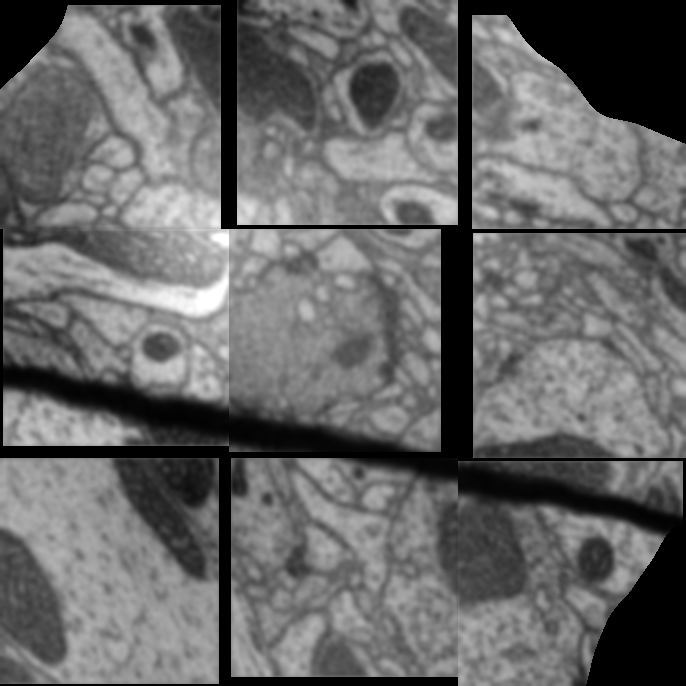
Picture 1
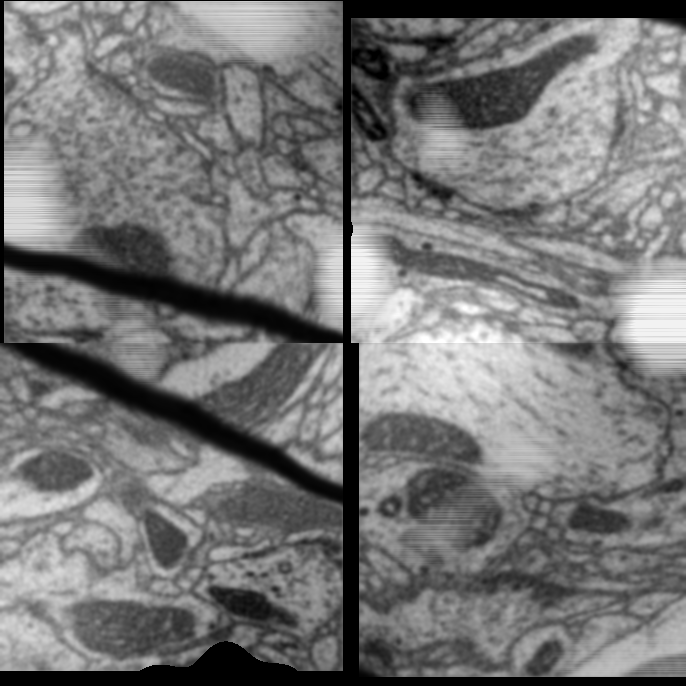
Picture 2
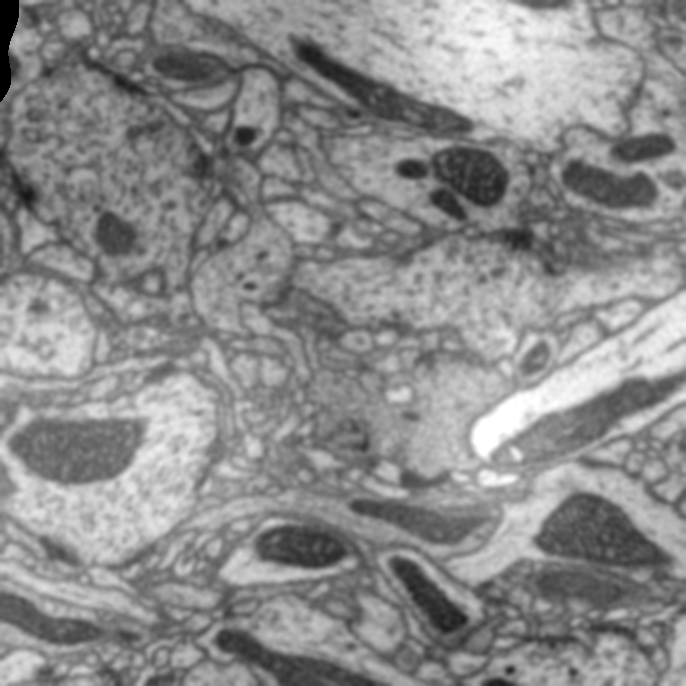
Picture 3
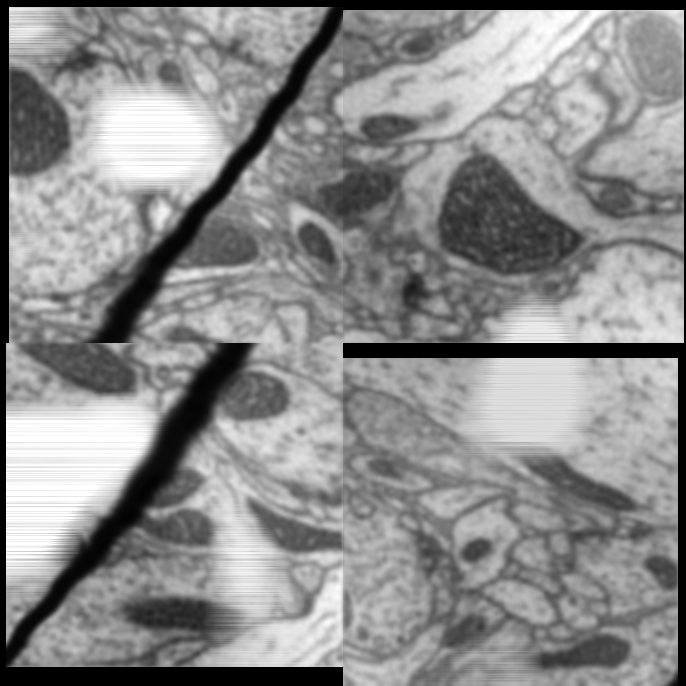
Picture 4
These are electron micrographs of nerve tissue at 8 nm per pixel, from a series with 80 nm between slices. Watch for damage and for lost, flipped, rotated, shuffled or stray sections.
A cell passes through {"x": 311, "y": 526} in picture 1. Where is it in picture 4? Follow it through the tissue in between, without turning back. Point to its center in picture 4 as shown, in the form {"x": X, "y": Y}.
{"x": 530, "y": 552}

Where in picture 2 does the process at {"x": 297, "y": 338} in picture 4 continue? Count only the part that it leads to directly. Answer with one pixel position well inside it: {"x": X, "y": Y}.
{"x": 114, "y": 513}

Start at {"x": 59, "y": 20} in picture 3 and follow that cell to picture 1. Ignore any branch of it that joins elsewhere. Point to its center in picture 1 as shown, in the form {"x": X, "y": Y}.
{"x": 476, "y": 543}

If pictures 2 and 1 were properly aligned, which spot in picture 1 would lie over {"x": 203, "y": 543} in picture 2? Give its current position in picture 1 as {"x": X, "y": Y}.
{"x": 341, "y": 75}

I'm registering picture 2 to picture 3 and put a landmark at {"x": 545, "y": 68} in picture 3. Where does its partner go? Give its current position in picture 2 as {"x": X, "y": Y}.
{"x": 553, "y": 405}

